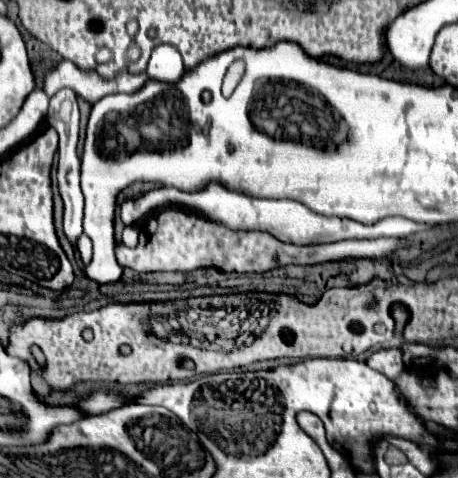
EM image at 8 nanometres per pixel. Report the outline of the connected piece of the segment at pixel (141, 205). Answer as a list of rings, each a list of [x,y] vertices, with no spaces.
[[[210,183],[206,189],[198,193],[184,193],[178,189],[152,189],[136,199],[126,199],[120,205],[120,217],[124,225],[132,225],[134,221],[142,219],[156,207],[166,207],[166,205],[180,205],[188,207],[202,217],[216,221],[228,229],[242,229],[242,231],[266,231],[270,235],[276,235],[284,243],[296,243],[296,245],[316,245],[316,243],[332,243],[332,241],[342,241],[342,239],[376,239],[376,237],[408,237],[416,231],[426,229],[426,225],[412,223],[402,217],[386,217],[374,225],[364,225],[356,223],[352,219],[340,219],[340,217],[326,217],[320,213],[310,211],[306,205],[294,201],[294,199],[254,199],[236,191],[228,191],[220,183]]]

